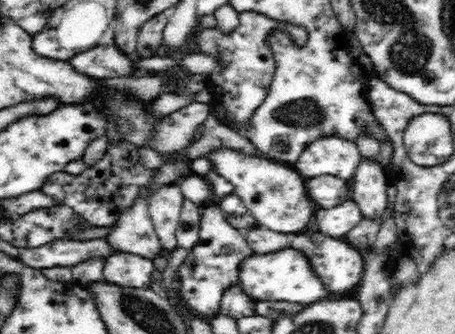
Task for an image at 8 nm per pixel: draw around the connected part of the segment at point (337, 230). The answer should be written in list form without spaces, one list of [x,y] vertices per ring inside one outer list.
[[[350,198],[334,209],[320,209],[316,213],[316,227],[324,235],[342,238],[354,225],[360,223],[362,219],[360,213],[357,203]]]

